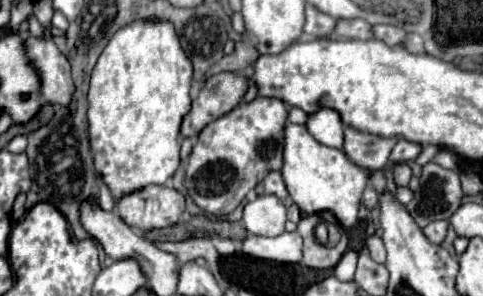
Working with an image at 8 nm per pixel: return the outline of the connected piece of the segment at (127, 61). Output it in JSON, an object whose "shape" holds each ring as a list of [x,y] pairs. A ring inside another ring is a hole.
{"shape":[[[139,18],[113,34],[103,48],[93,72],[89,88],[89,142],[95,170],[103,176],[113,198],[121,198],[149,184],[165,184],[180,165],[180,126],[191,108],[191,76],[193,64],[177,38],[173,22],[157,22],[157,18]]]}

